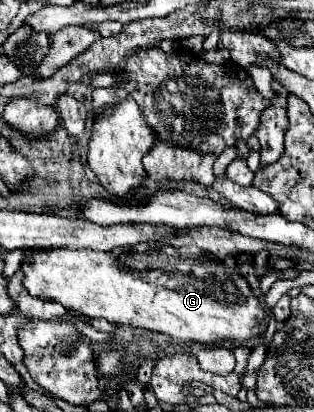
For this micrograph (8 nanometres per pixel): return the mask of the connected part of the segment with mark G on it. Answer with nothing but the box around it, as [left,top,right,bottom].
[21,243,267,343]

